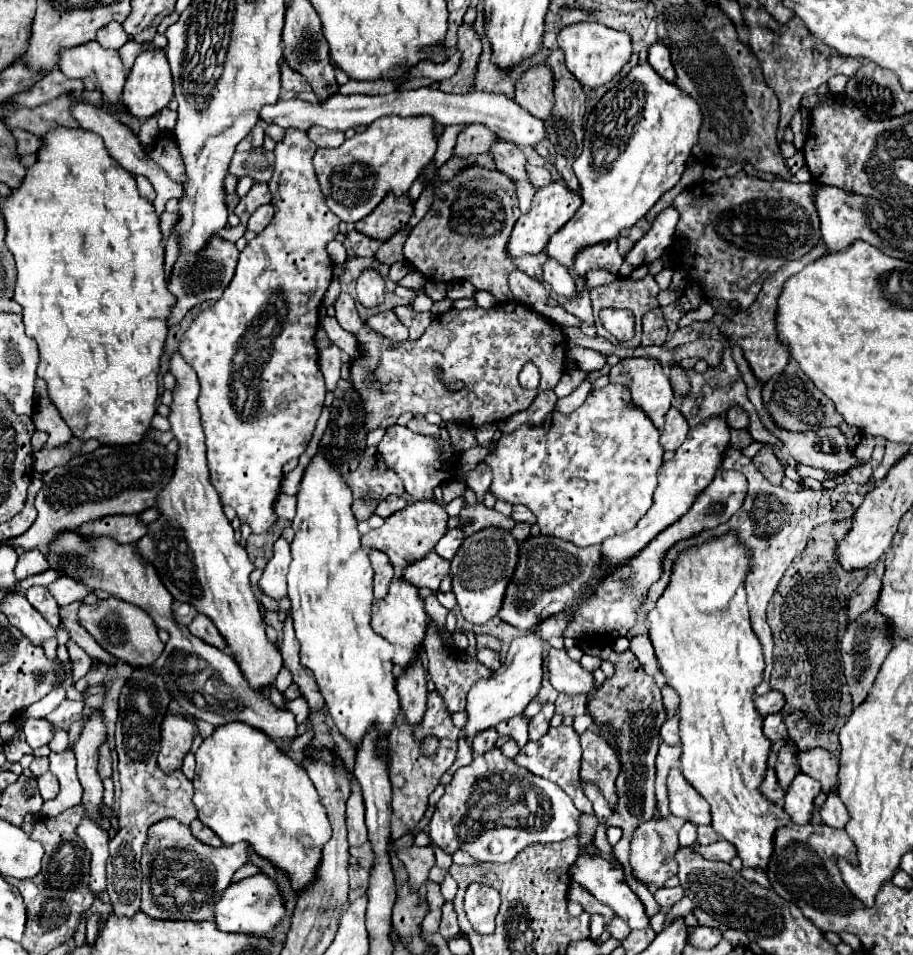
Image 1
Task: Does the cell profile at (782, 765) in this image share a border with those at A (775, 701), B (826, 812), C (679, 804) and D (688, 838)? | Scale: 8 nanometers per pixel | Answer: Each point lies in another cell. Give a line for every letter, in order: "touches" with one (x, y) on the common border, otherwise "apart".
A: apart
B: apart
C: apart
D: apart

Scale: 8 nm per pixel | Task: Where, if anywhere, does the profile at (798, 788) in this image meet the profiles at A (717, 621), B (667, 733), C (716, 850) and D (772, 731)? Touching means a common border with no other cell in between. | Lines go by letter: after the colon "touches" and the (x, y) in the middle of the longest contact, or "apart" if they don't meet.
A: touches (785, 812)
B: apart
C: apart
D: apart

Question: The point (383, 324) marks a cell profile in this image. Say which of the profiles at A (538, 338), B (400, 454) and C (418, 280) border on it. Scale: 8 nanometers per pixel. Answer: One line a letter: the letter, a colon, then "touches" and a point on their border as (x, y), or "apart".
A: touches (383, 336)
B: apart
C: apart

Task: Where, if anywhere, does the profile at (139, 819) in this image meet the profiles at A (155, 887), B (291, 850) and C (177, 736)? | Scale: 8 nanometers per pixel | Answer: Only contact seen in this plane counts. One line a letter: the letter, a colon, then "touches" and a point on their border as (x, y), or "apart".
A: touches (142, 851)
B: touches (193, 800)
C: touches (158, 748)

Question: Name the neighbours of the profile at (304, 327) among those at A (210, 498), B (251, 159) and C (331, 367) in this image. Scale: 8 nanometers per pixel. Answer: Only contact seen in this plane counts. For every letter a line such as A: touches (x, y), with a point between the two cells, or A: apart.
A: touches (201, 425)
B: touches (273, 166)
C: touches (321, 370)

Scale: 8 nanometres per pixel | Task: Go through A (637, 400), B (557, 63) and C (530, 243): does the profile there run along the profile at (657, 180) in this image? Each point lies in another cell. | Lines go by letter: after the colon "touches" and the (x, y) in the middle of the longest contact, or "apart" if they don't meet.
A: apart
B: touches (579, 155)
C: touches (566, 223)

